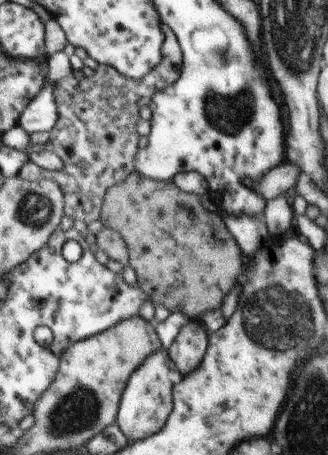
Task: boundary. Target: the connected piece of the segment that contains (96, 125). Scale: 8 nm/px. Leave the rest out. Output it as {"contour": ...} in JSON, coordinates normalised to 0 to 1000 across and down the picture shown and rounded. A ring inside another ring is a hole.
{"contour":[[[509,66],[500,77],[506,81],[488,110],[491,136],[433,174],[375,167],[341,145],[305,141],[293,152],[296,180],[241,160],[210,160],[159,193],[152,222],[171,231],[177,257],[152,286],[140,330],[168,334],[186,347],[192,371],[146,376],[88,352],[61,369],[55,387],[85,398],[168,398],[195,426],[195,470],[223,484],[253,484],[265,495],[305,484],[305,462],[332,411],[375,400],[415,374],[415,343],[427,327],[418,319],[427,299],[415,275],[427,262],[424,242],[433,233],[457,233],[463,211],[534,185],[555,160],[555,110],[534,73]],[[338,185],[345,224],[338,211],[326,220],[302,211],[314,207],[314,198],[338,202]],[[308,242],[351,242],[351,255]],[[326,268],[351,273],[338,281],[320,281]]]}

